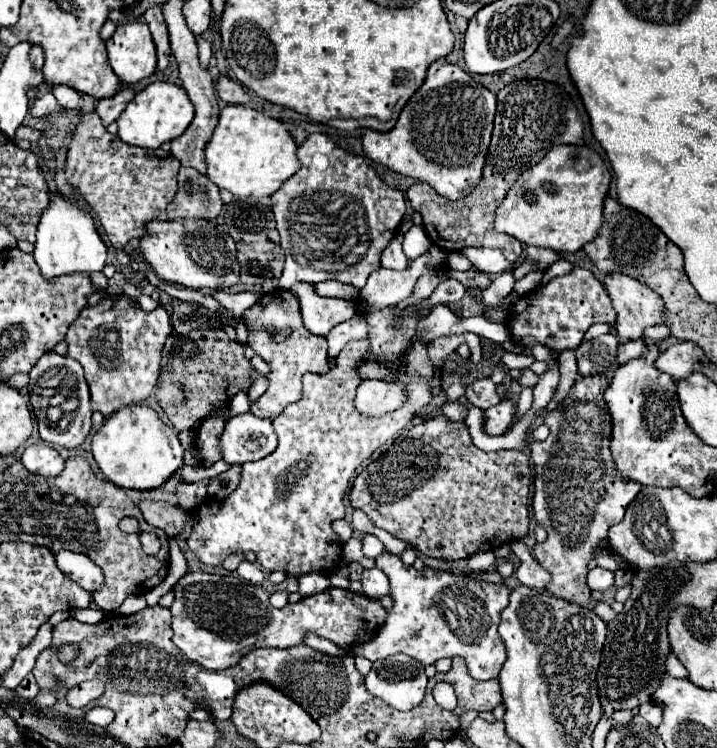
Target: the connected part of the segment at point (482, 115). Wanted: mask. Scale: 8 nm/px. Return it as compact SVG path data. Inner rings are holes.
M437 59L429 67L423 85L405 103L397 125L387 133L373 129L365 131L363 151L375 163L405 177L425 181L437 193L455 201L469 195L481 179L493 131L493 117L495 95L473 81L459 65Z

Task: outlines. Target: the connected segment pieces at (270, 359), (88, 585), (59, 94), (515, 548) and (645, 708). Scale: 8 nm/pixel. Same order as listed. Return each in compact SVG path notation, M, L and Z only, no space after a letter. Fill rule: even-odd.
M277 289L273 293L263 295L263 301L255 303L253 307L245 309L243 321L249 327L249 347L267 361L269 365L269 389L251 403L251 411L257 417L273 421L289 403L301 399L301 377L305 373L325 373L327 371L327 351L317 351L317 341L311 335L305 335L305 325L301 321L297 299L291 291ZM279 329L291 329L291 335L277 343L277 331Z
M59 551L57 553L57 565L59 569L69 575L79 587L83 587L87 593L95 593L103 587L105 577L99 565L89 561L89 557L73 551Z
M55 85L53 95L57 97L59 105L65 107L65 109L73 109L79 101L79 93L73 87L67 87L67 85Z
M513 541L511 543L511 551L519 557L519 569L517 569L517 579L531 587L531 589L545 589L547 583L551 581L551 575L549 571L545 571L537 559L533 557L533 553L525 547L523 541Z
M653 703L641 705L641 707L639 707L639 715L641 715L647 723L651 723L653 727L657 727L657 725L661 723L661 709L659 709L657 705L653 705Z

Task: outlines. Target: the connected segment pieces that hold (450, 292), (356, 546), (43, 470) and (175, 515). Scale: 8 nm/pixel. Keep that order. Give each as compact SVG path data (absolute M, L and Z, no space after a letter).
M449 279L445 283L441 283L433 295L431 295L431 305L435 303L443 303L443 305L453 305L453 303L459 303L463 297L467 295L467 289L463 285L459 285L455 279Z
M351 537L345 545L343 545L343 557L345 557L345 561L357 561L357 563L361 563L365 569L369 569L371 567L371 559L367 559L365 555L363 555L363 551L361 551L361 539L357 539L357 537Z
M29 445L21 461L31 473L45 477L55 477L63 471L63 457L49 445Z
M139 501L139 509L149 525L163 529L167 535L177 535L185 525L185 511L165 501Z

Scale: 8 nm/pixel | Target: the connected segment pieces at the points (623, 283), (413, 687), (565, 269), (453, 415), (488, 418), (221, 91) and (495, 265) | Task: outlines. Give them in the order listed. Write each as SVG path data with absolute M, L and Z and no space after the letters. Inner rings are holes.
M611 273L611 275L605 277L603 285L605 285L605 289L607 289L607 293L609 293L611 301L613 301L613 307L617 311L617 327L615 327L615 333L623 341L639 339L647 327L665 323L665 303L645 283L641 283L641 281L633 279L633 277L621 275L621 273Z
M397 653L375 661L371 673L365 677L367 691L387 705L409 711L417 707L427 689L425 667L413 657Z
M559 259L544 273L544 277L540 283L540 287L541 285L546 285L554 277L562 276L569 273L572 269L573 265L570 262L564 259Z
M445 403L441 407L443 415L449 419L449 421L465 421L467 413L469 413L469 407L463 405L463 403Z
M501 383L497 385L497 395L501 401L483 411L483 431L489 435L503 435L509 429L515 417L515 409L517 409L515 403L505 393L505 385Z
M221 75L217 81L217 95L223 103L249 103L251 95L233 79Z
M469 247L469 249L463 249L461 255L465 255L477 269L489 275L499 275L501 271L511 271L517 267L517 263L509 263L497 249Z

